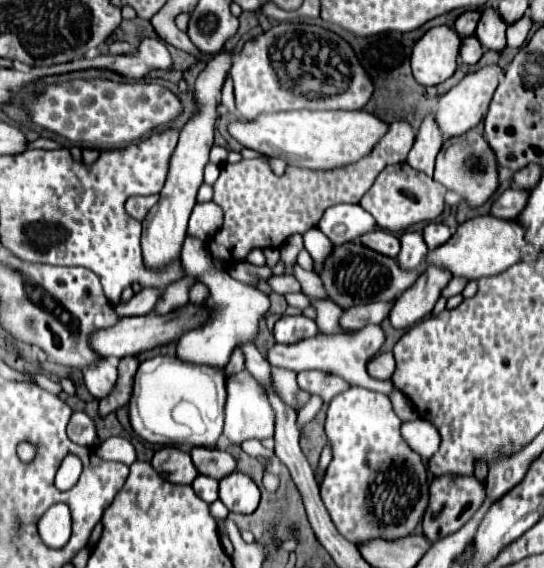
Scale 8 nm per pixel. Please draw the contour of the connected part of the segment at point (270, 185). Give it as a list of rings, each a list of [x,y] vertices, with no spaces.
[[[407,121],[391,123],[387,135],[375,145],[375,149],[359,163],[333,171],[309,171],[299,167],[287,167],[283,177],[273,175],[265,159],[243,159],[239,163],[225,163],[221,175],[215,181],[213,201],[223,209],[225,223],[209,241],[211,255],[225,263],[243,261],[251,249],[281,247],[291,235],[305,233],[321,221],[325,209],[337,203],[359,203],[371,189],[377,175],[395,163],[403,163],[413,147],[417,131]]]

